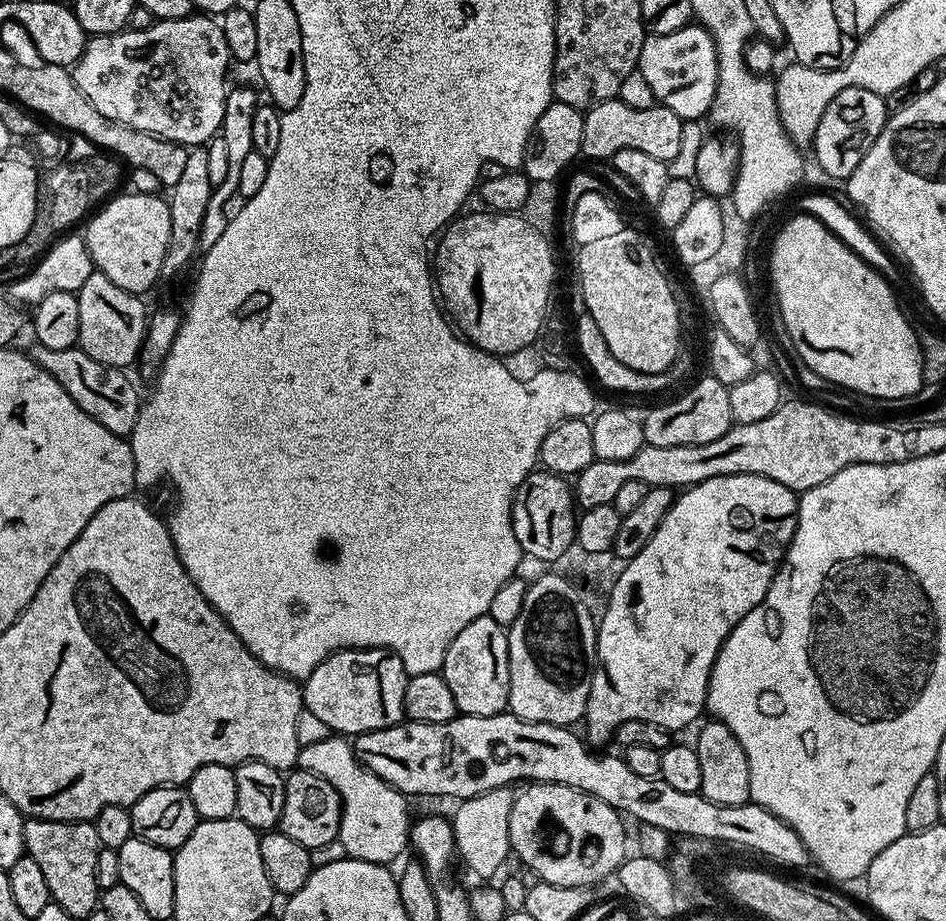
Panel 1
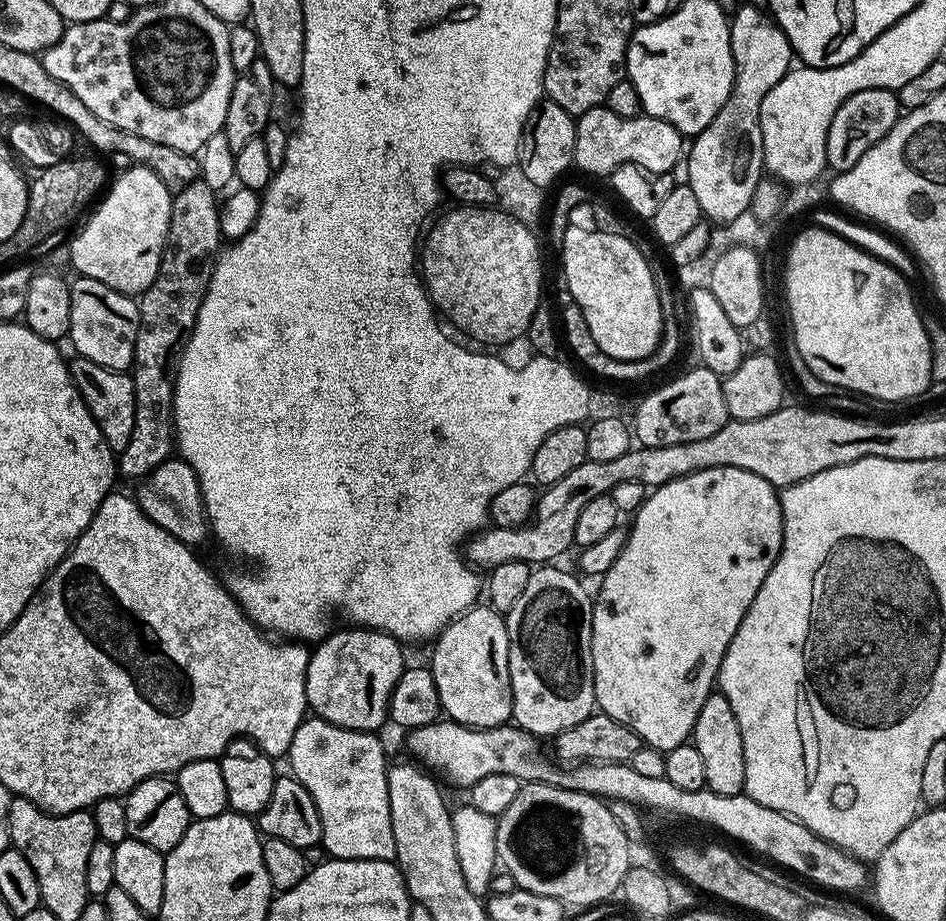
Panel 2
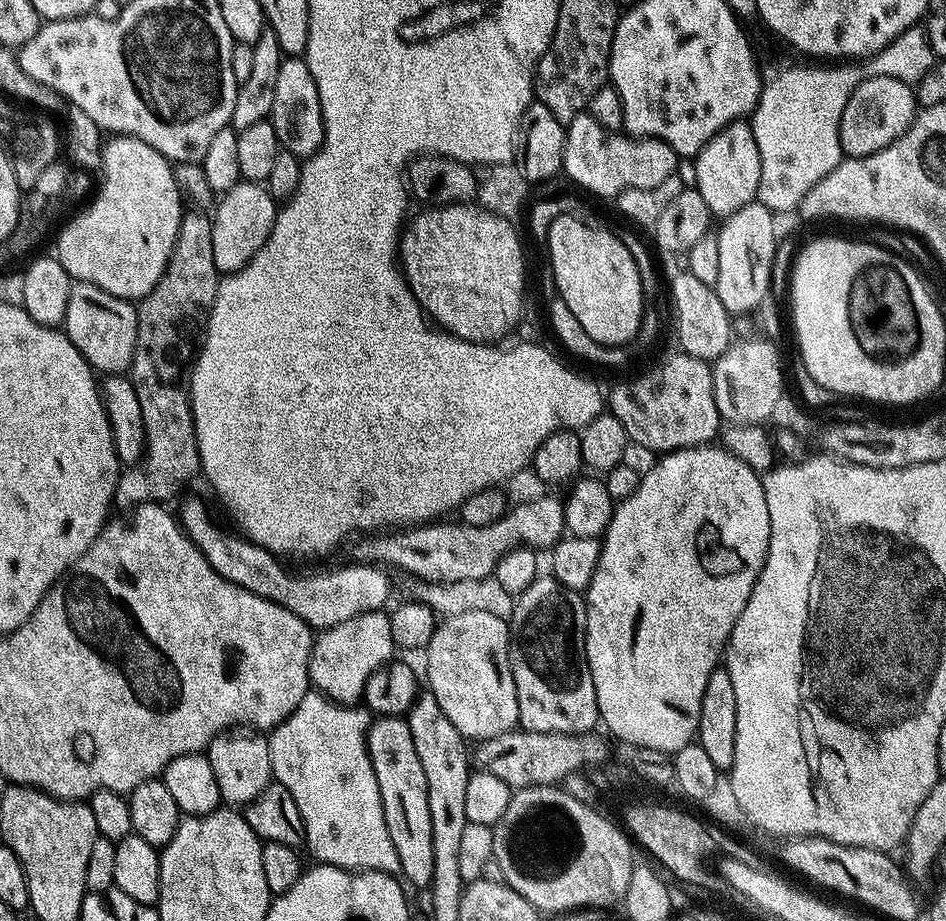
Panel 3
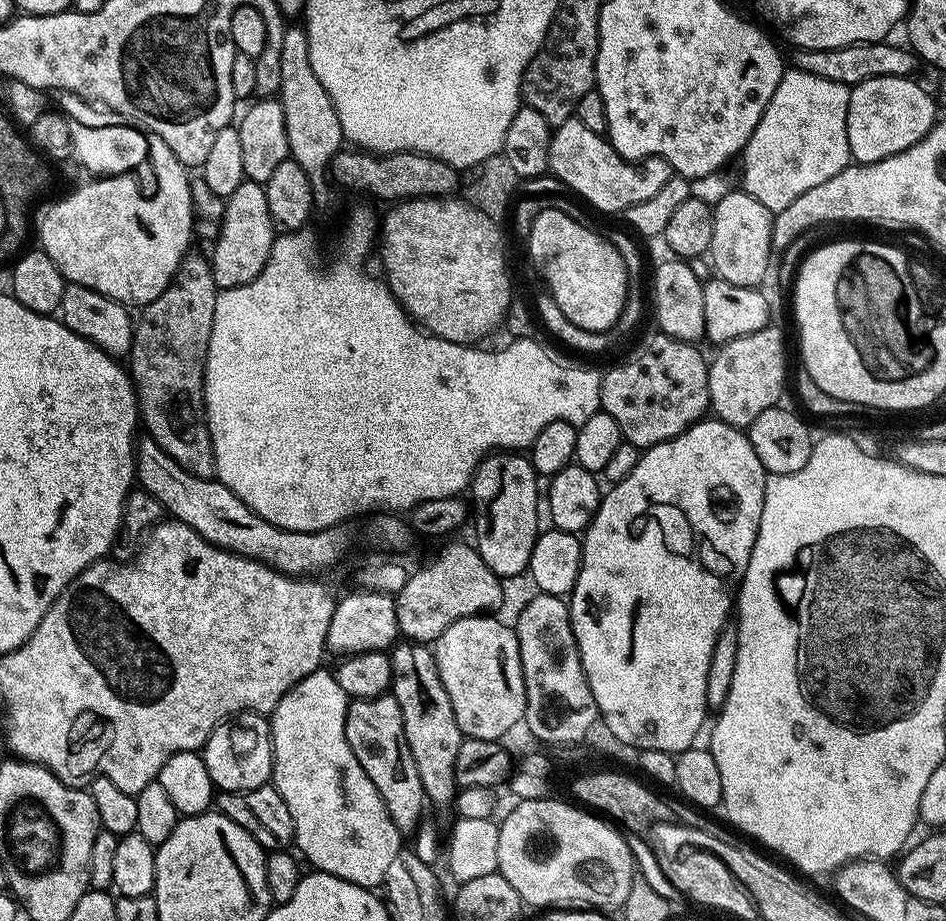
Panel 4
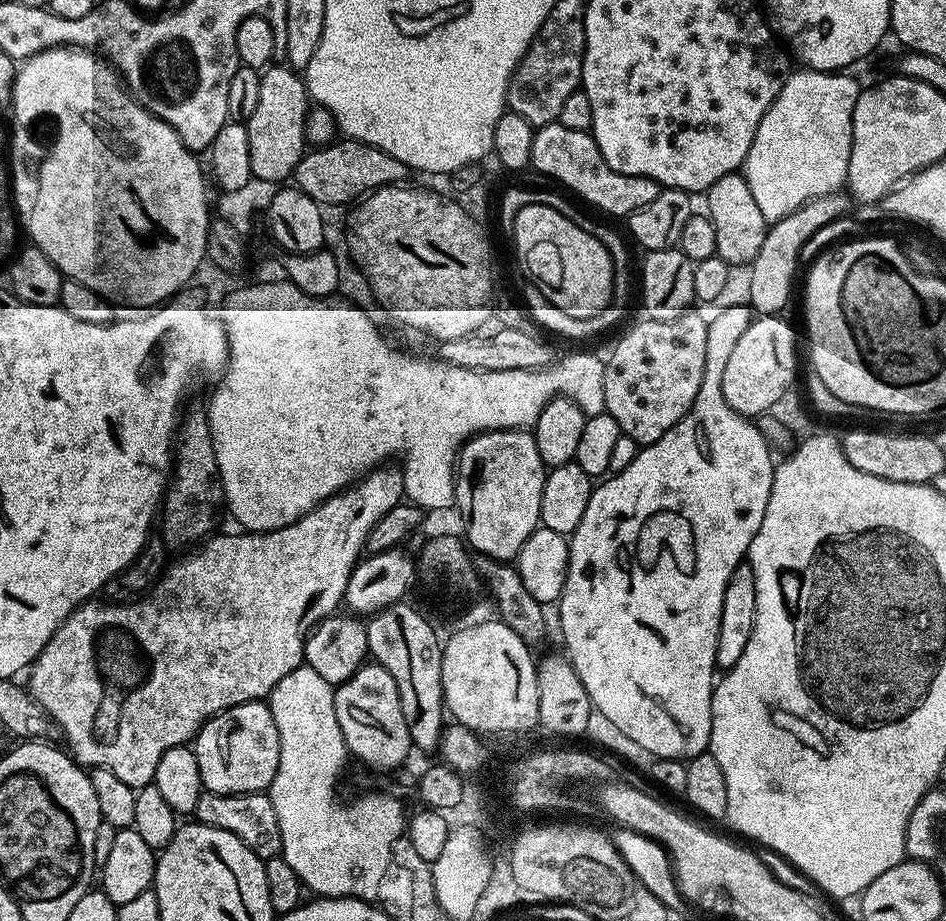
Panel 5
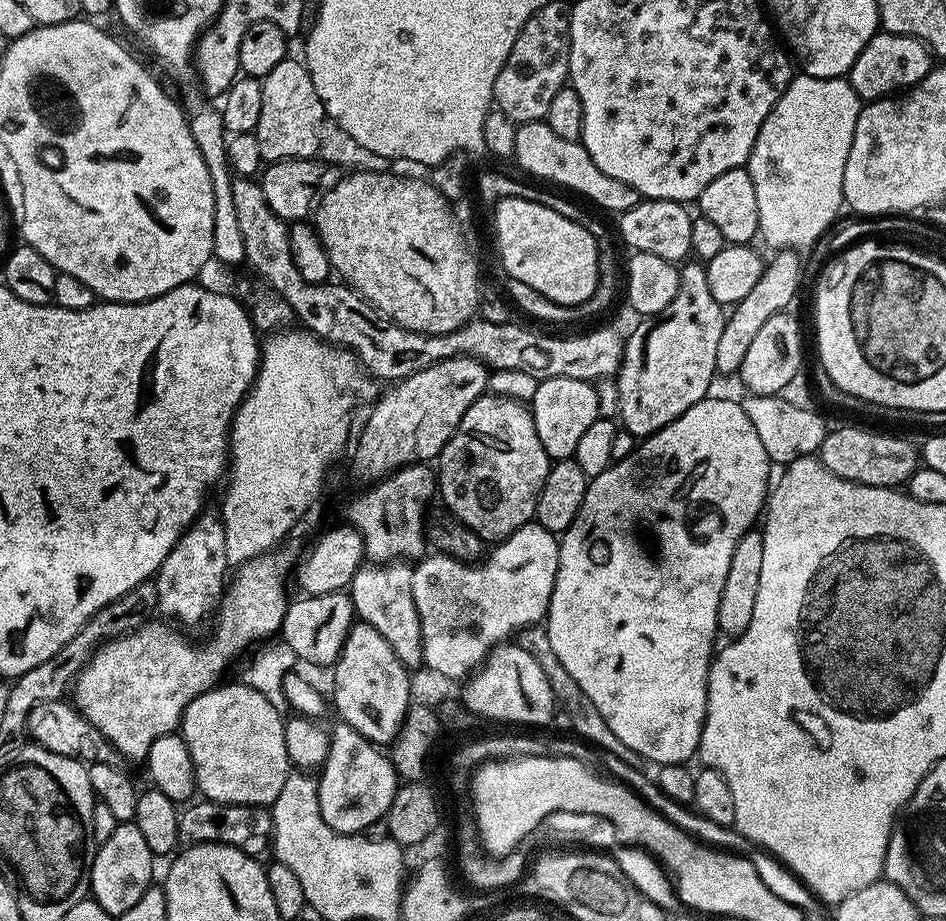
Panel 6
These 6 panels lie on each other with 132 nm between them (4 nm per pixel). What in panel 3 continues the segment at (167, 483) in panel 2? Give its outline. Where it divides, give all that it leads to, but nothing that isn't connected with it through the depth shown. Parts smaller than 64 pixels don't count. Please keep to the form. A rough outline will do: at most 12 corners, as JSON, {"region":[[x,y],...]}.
{"region":[[198,498],[187,536],[222,578],[282,605],[314,630],[381,611],[377,565],[302,577]]}

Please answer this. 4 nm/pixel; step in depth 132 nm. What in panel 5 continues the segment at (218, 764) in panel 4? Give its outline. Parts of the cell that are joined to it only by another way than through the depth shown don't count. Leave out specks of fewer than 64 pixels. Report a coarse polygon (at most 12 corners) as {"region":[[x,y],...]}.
{"region":[[251,700],[211,716],[194,751],[207,791],[271,788],[278,726]]}

